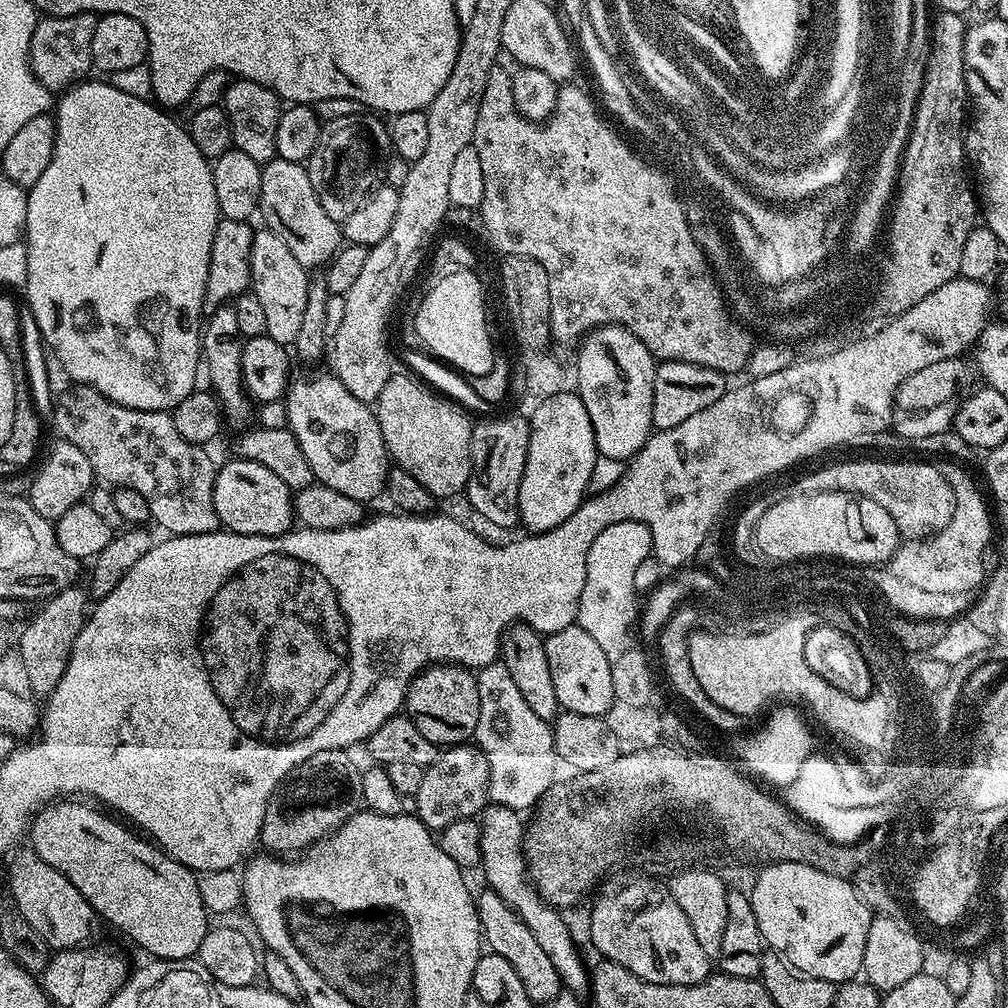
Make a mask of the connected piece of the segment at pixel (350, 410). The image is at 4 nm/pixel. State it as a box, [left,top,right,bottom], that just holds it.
[286,370,390,502]

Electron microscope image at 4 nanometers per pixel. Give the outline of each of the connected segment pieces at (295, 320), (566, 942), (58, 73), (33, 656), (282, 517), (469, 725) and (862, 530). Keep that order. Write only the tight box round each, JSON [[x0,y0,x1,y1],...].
[[250,226,309,345],[479,803,590,998],[30,12,97,94],[16,584,88,693],[214,458,294,536],[406,664,480,746],[755,492,901,565]]

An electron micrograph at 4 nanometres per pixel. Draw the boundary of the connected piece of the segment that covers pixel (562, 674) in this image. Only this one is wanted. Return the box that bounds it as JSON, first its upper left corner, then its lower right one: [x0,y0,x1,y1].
[544,623,614,717]

